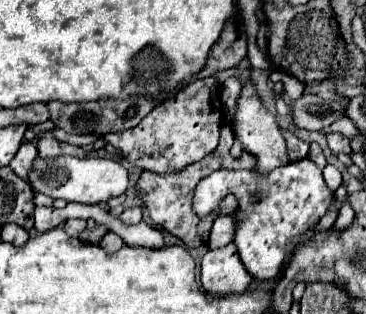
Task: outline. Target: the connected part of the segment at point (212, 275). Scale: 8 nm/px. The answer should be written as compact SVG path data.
M228 244L224 248L208 250L202 258L202 286L212 294L232 294L246 292L252 282L250 272L244 268L236 246Z

